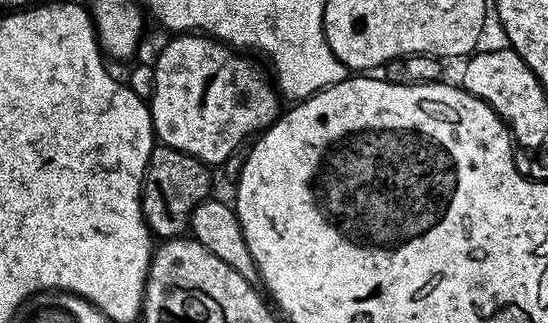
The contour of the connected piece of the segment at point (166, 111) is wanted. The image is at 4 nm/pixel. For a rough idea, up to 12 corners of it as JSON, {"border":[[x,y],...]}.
{"border":[[179,33],[153,63],[162,146],[225,162],[281,114],[254,58]]}

